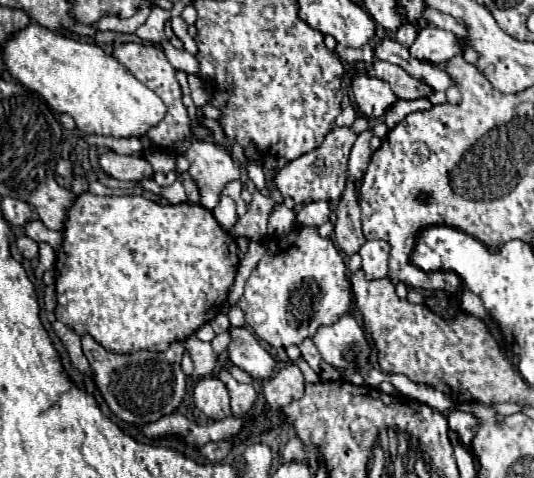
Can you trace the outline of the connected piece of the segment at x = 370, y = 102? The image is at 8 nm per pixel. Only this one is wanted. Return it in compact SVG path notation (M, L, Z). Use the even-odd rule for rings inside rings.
M357 72L353 80L353 96L361 116L369 120L377 120L385 116L385 112L397 102L395 92L391 90L389 82L369 78L365 72Z

